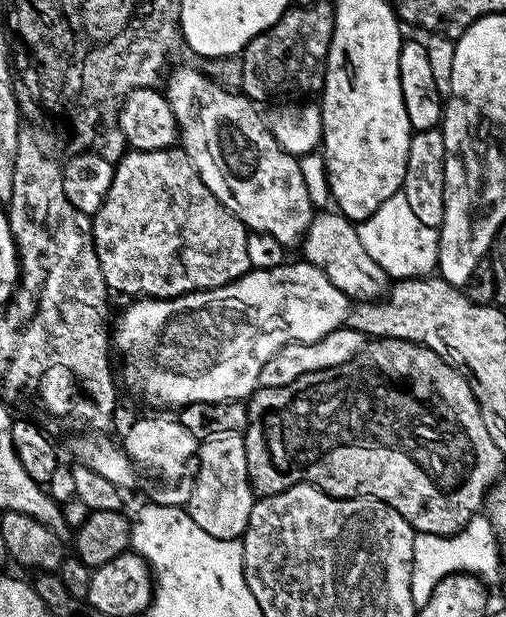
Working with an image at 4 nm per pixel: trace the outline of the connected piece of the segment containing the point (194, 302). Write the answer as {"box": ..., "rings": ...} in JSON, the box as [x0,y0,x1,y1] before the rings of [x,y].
{"box":[114,259,350,405],"rings":[[[297,259],[293,265],[283,263],[273,269],[251,268],[236,281],[223,285],[217,289],[203,289],[197,293],[187,293],[181,297],[141,297],[128,303],[120,322],[114,325],[114,349],[124,356],[124,383],[122,385],[132,393],[145,397],[152,405],[189,405],[195,401],[244,401],[256,392],[260,384],[260,372],[267,361],[274,356],[279,349],[291,345],[293,341],[298,343],[310,343],[322,339],[330,331],[341,328],[347,322],[350,312],[350,298],[334,283],[330,283],[328,276],[317,265],[309,261]]]}

